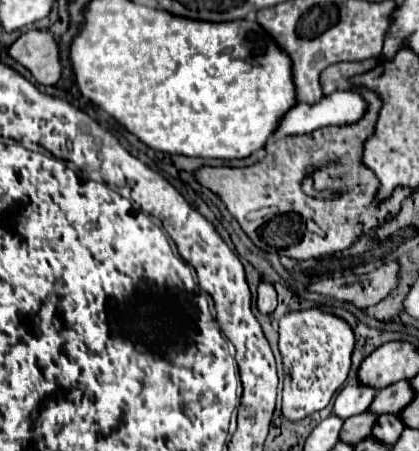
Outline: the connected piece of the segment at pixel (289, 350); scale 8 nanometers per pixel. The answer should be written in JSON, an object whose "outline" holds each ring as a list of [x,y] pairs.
{"outline":[[[321,309],[289,311],[279,319],[279,351],[283,357],[283,415],[289,421],[301,421],[329,405],[335,391],[345,383],[351,371],[351,355],[355,349],[353,327]]]}

